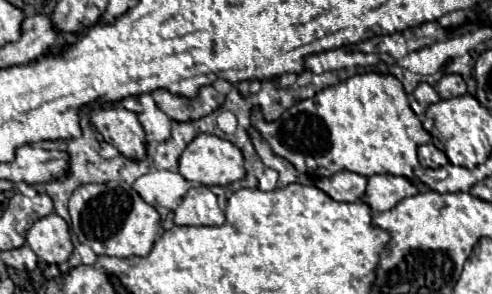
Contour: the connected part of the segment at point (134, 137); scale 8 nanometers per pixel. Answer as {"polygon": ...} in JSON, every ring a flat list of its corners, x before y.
{"polygon":[[104,106,90,112,90,122,96,132,126,158,144,158,146,136,138,116,122,106]]}

